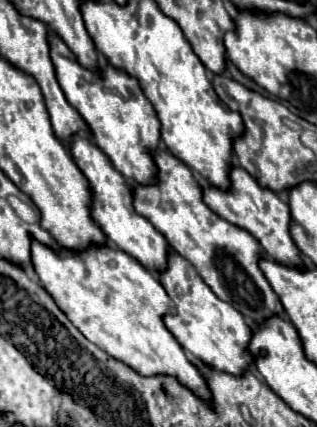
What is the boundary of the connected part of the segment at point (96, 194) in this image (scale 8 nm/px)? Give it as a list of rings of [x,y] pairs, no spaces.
[[[75,136],[71,146],[69,146],[69,150],[71,150],[71,156],[73,156],[75,164],[79,166],[79,170],[91,182],[91,188],[93,188],[93,218],[103,228],[103,232],[109,238],[109,242],[113,246],[117,246],[119,250],[123,250],[125,254],[133,256],[143,268],[149,268],[149,270],[155,270],[155,272],[163,272],[167,268],[167,256],[171,252],[171,246],[153,228],[153,224],[149,220],[145,220],[143,216],[139,216],[135,212],[135,208],[133,208],[135,182],[127,180],[125,176],[121,176],[121,172],[117,172],[113,168],[111,160],[97,146],[93,146],[89,138]]]

